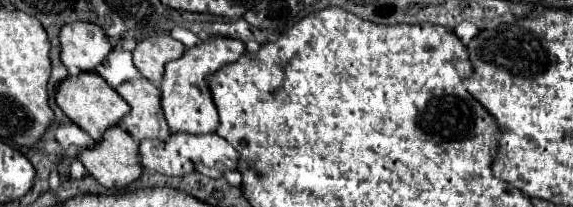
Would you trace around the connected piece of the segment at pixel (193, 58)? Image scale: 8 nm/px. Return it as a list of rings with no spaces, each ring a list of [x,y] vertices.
[[[215,38],[203,42],[195,48],[187,48],[185,54],[165,64],[163,88],[161,88],[161,106],[167,118],[171,132],[179,134],[211,134],[219,128],[219,114],[215,110],[215,102],[211,98],[211,90],[207,86],[207,78],[221,70],[223,66],[237,62],[245,54],[245,44],[231,38]]]

